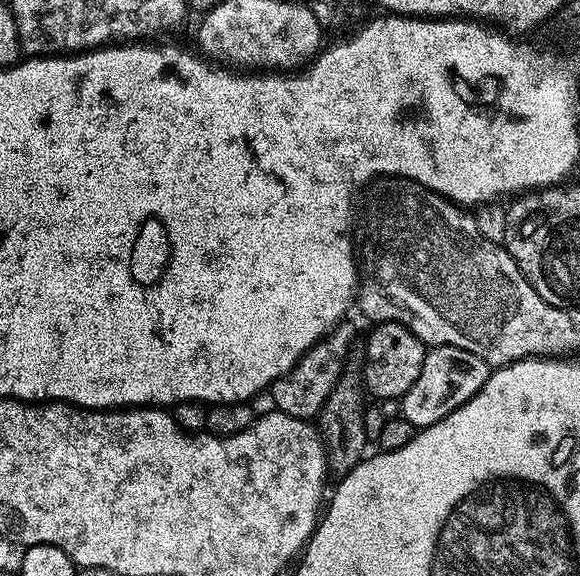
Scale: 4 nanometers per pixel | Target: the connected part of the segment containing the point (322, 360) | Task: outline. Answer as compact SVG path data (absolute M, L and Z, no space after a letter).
M348 323L337 324L323 339L304 353L304 356L284 376L279 376L274 381L270 395L276 403L273 404L275 411L285 412L299 420L311 421L319 417L320 407L342 378L340 371L344 368L344 359L348 356L348 347L351 346L352 335L356 332L355 326Z

